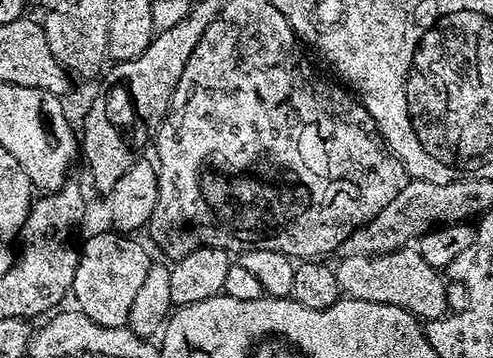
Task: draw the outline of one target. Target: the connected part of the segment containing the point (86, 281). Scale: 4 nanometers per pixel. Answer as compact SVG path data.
M108 230L92 235L81 245L72 296L77 300L77 309L103 327L127 325L138 291L152 269L149 254L133 240L133 237Z

